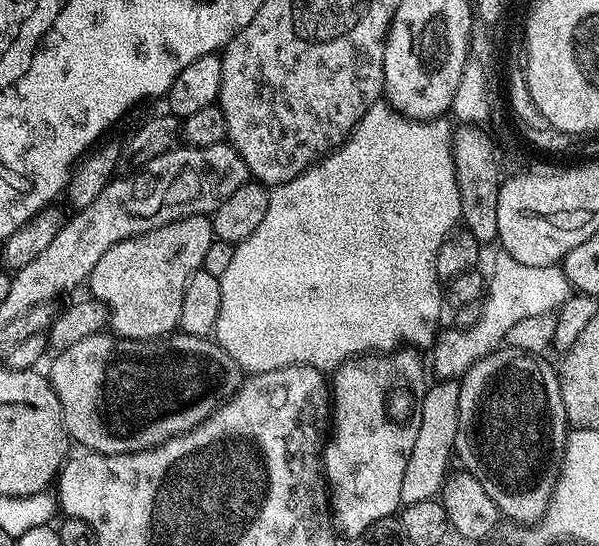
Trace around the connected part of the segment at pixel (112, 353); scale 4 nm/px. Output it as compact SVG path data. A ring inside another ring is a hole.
M99 333L92 337L84 337L76 345L68 345L68 349L57 352L53 356L54 364L48 370L50 384L54 386L54 391L58 395L58 400L62 405L64 421L66 422L66 431L70 434L71 440L78 443L79 448L85 449L90 453L99 455L132 455L141 451L151 451L154 447L161 446L170 439L175 439L177 435L188 433L192 428L199 427L213 411L217 411L225 400L233 398L234 395L242 388L244 382L244 372L238 366L232 357L213 338L207 337L201 339L195 335L184 335L181 333L171 333L160 339L119 339L110 333Z

